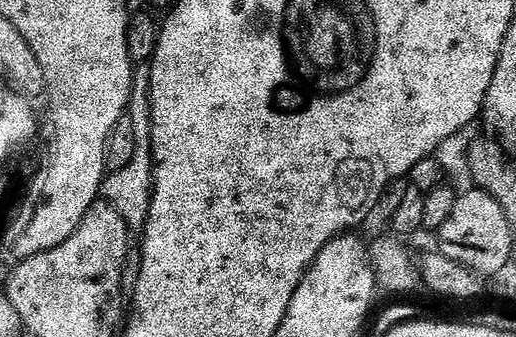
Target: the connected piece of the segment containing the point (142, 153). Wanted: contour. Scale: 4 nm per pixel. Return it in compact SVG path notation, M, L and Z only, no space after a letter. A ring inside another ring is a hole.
M138 64L134 70L133 93L130 100L129 118L133 125L133 137L137 141L131 161L112 174L110 172L102 184L102 196L122 214L127 226L135 233L142 232L148 218L151 188L155 183L155 164L152 154L152 110L149 102L152 66ZM143 181L143 195L133 193L133 187Z

